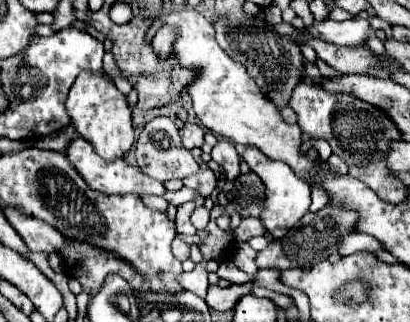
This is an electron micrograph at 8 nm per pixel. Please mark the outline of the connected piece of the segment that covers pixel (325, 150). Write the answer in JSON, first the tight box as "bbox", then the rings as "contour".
{"bbox":[301,140,332,162],"contour":[[[308,140],[304,141],[303,144],[301,145],[301,151],[302,152],[307,152],[309,147],[314,147],[319,154],[319,158],[322,162],[325,162],[328,160],[328,158],[332,154],[332,149],[329,143],[325,140]]]}

